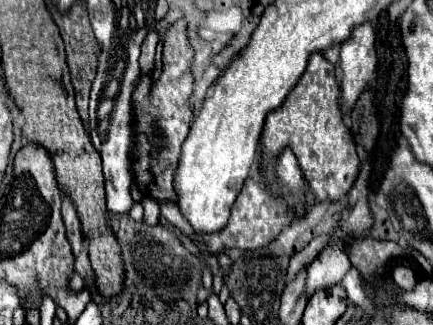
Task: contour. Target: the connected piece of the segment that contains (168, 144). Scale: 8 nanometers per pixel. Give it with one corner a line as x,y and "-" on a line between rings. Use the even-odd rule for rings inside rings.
178,19
166,31
164,41
164,67
158,83
152,87
150,77
140,77
134,89
134,149
132,149
132,171
140,177
140,169
148,169
154,175
154,183
140,183
136,179
138,189
156,199
156,201
176,201
176,193
172,187
172,179
180,159
180,143
186,141
192,121
190,95
192,95
192,75
190,75
192,47
186,39
186,21
-
140,133
148,137
150,151
144,151
144,143
140,143
-
158,133
158,135
156,135

